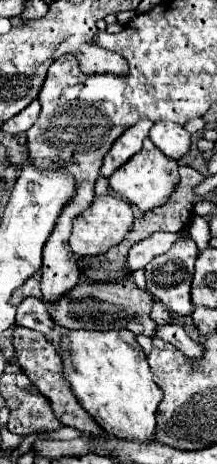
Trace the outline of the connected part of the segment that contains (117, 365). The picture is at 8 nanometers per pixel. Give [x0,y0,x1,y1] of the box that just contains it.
[60,329,162,439]

